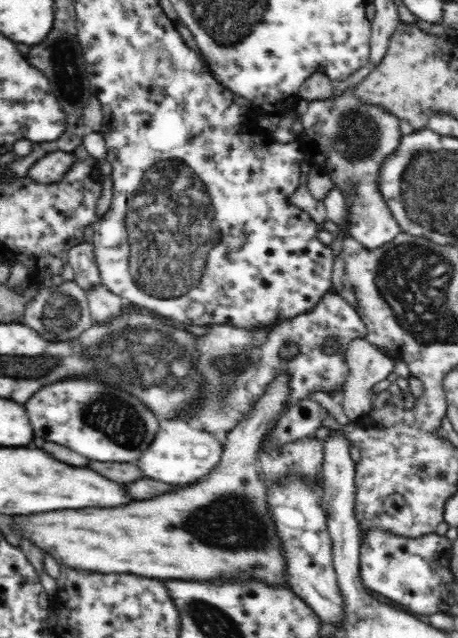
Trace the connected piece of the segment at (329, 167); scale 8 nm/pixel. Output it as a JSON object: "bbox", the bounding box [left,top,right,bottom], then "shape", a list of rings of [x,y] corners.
{"bbox":[297,89,403,249],"shape":[[[353,89],[339,98],[315,100],[309,103],[308,112],[301,115],[304,130],[297,137],[306,158],[312,151],[322,154],[323,172],[330,175],[336,188],[342,191],[348,210],[348,231],[353,239],[366,249],[390,244],[400,233],[394,214],[390,211],[377,188],[382,163],[398,147],[403,135],[400,119],[383,106],[370,106],[358,100]]]}

